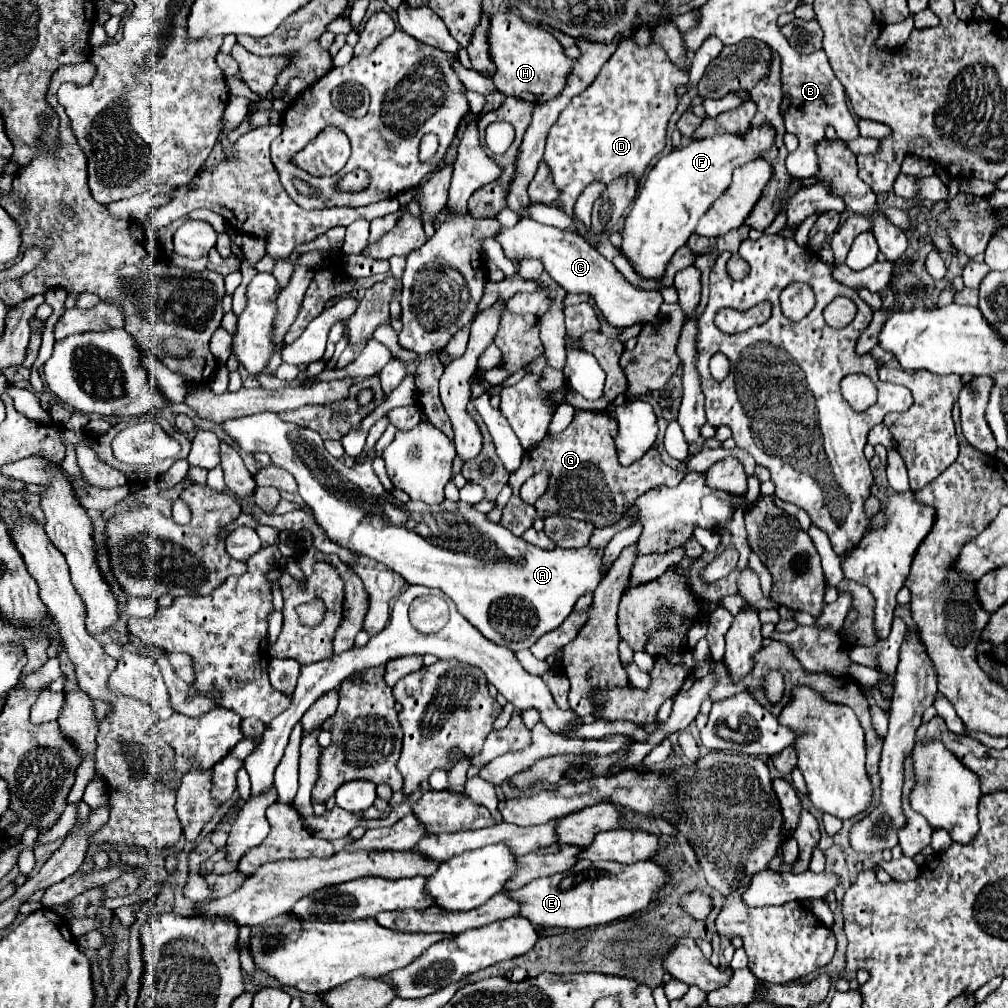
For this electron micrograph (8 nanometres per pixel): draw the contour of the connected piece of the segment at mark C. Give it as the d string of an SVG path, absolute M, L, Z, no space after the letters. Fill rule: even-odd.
M524 218L514 228L502 228L496 240L502 244L510 260L542 258L544 270L560 288L564 288L568 294L588 294L594 300L594 306L606 324L614 328L630 328L634 324L658 326L658 312L662 304L660 290L640 290L632 286L610 260L606 260L586 242L584 236L562 232L554 226Z

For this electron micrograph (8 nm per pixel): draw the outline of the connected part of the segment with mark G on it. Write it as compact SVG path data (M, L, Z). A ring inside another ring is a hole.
M578 410L574 414L572 424L564 432L548 434L542 444L536 444L534 448L526 450L520 468L510 476L512 498L504 506L500 522L514 536L522 536L536 518L546 518L550 514L578 518L594 524L594 528L614 526L628 512L630 504L634 504L636 498L648 492L650 488L658 484L678 486L682 482L684 474L676 474L674 468L666 466L656 448L650 448L648 454L644 454L632 466L622 466L614 448L616 430L616 422L606 412ZM542 468L550 470L552 474L550 486L534 506L528 506L520 500L520 486Z

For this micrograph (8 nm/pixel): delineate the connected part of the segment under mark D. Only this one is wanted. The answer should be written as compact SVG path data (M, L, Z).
M634 38L622 40L622 44L616 48L610 60L602 66L594 82L582 94L578 94L570 102L570 106L562 110L558 122L548 132L544 160L552 170L554 184L560 188L558 202L562 204L564 212L574 216L572 212L574 202L590 182L596 182L596 180L610 182L616 176L622 176L628 172L634 172L638 178L642 178L650 160L664 150L666 126L678 104L676 88L686 82L688 82L688 70L674 66L666 50L654 40L648 46L636 44Z

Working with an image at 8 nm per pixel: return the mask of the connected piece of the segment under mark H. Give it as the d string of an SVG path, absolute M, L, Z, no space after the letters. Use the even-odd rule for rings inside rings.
M494 12L488 14L488 52L490 60L496 68L494 84L506 96L522 98L530 104L544 104L562 92L566 86L566 76L574 64L574 60L566 58L562 46L553 34L540 30L536 26L526 24L518 14Z

